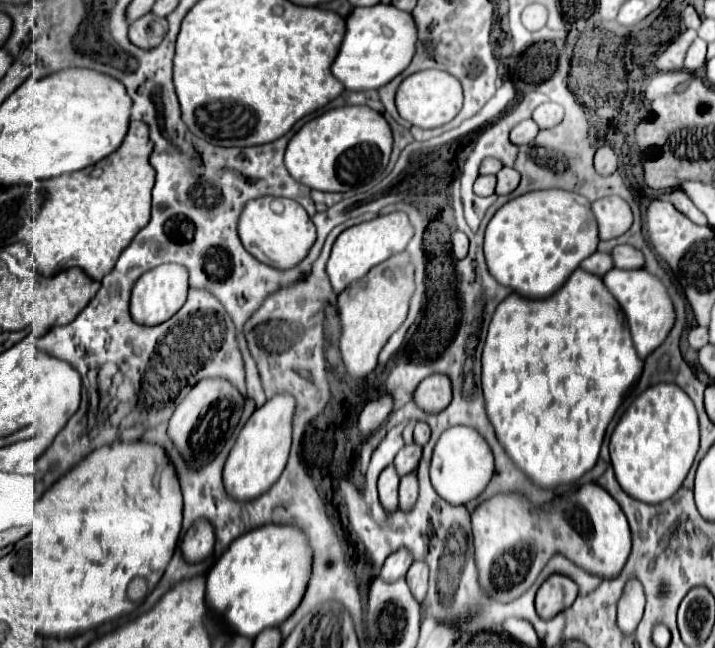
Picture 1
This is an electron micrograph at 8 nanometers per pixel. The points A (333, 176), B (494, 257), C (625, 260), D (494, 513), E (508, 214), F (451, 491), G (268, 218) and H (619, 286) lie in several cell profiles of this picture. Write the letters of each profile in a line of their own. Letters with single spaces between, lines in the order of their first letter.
A
B E
C
D
F
G
H

